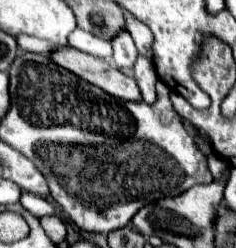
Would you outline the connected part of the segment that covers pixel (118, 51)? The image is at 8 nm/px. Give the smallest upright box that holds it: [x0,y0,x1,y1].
[111,30,137,72]

